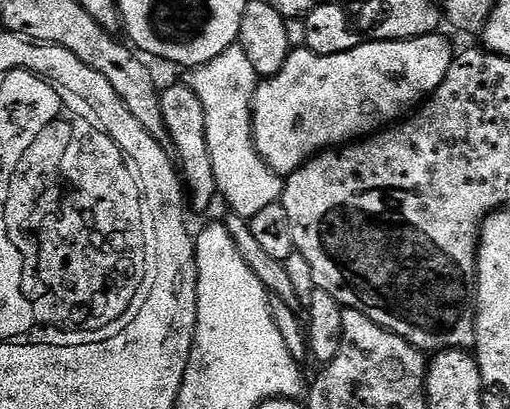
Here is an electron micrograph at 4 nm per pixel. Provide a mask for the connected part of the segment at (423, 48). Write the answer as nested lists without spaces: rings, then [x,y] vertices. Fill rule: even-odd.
[[[440,36],[412,38],[408,43],[371,43],[372,45],[359,43],[352,53],[328,55],[327,57],[321,57],[309,51],[291,52],[290,59],[284,63],[284,67],[276,75],[265,78],[254,93],[254,146],[258,149],[259,155],[266,160],[268,167],[275,173],[289,175],[295,173],[297,169],[306,164],[307,161],[317,157],[318,154],[325,153],[327,149],[345,147],[355,141],[361,141],[403,120],[411,110],[421,106],[430,94],[438,90],[440,83],[444,83],[444,75],[448,75],[448,67],[452,67],[455,54],[450,53],[449,43]]]

